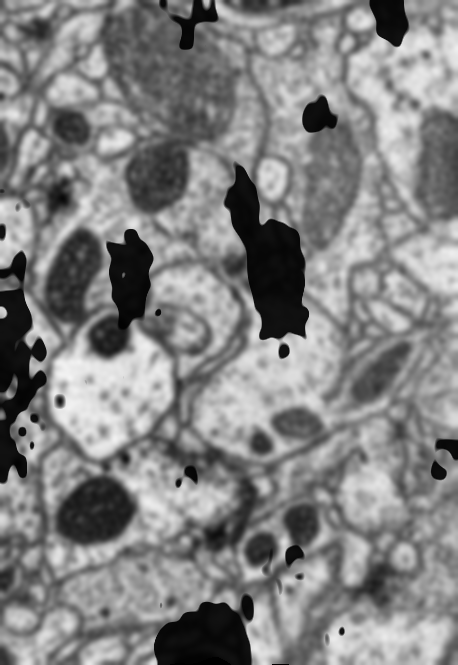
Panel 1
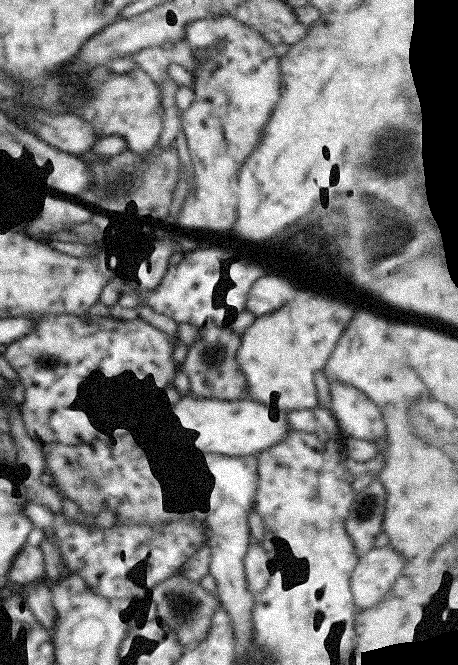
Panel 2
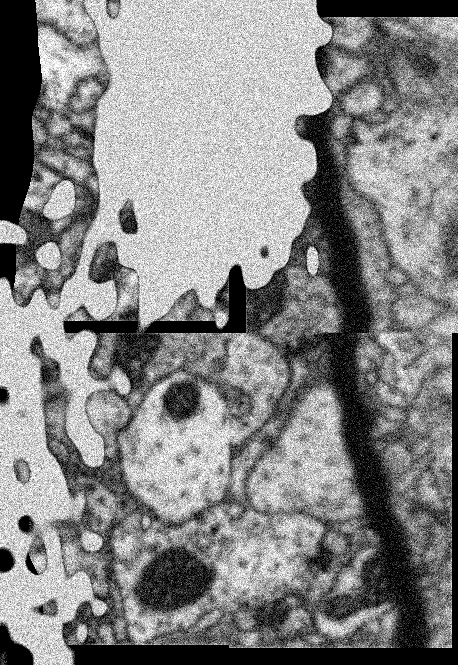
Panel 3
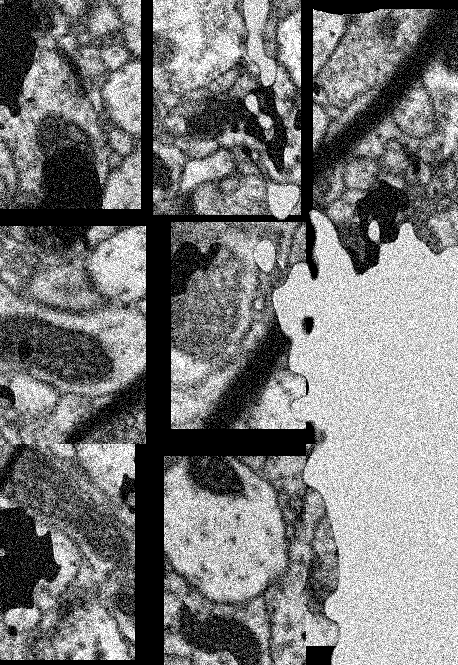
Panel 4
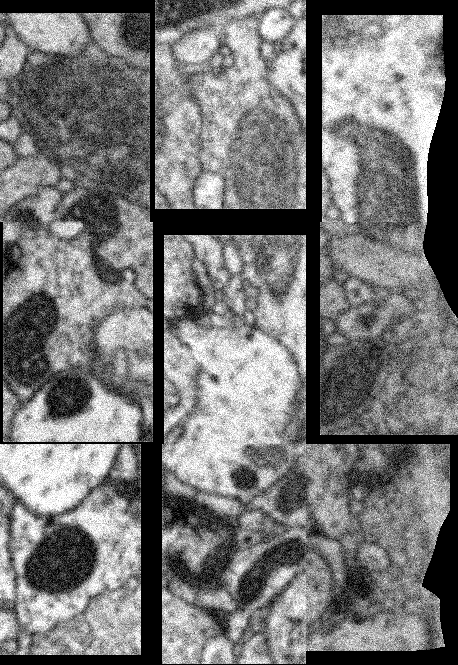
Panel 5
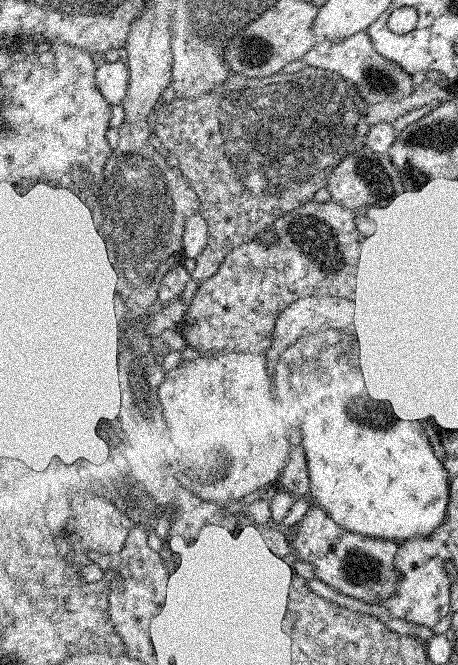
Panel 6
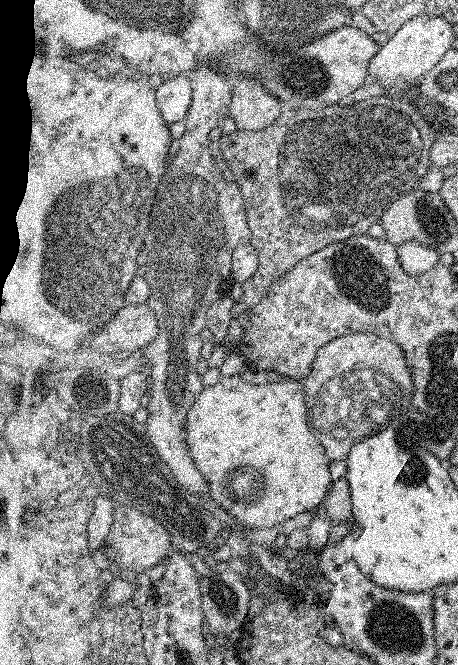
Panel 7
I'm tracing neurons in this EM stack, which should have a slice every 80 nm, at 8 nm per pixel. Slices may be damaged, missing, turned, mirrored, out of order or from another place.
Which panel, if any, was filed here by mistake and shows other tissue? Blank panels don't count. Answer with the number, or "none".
2

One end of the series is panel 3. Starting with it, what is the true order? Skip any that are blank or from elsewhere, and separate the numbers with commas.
3, 1, 5, 4, 7, 6

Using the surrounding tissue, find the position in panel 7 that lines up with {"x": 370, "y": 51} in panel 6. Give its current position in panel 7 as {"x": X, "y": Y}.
{"x": 435, "y": 89}

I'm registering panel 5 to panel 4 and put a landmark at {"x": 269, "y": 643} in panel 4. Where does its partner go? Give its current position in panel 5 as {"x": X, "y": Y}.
{"x": 15, "y": 564}

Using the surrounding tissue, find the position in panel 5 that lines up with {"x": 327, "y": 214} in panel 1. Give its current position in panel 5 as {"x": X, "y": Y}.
{"x": 278, "y": 249}

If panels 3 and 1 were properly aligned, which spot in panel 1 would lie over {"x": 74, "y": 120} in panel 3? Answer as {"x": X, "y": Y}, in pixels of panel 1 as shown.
{"x": 18, "y": 14}

